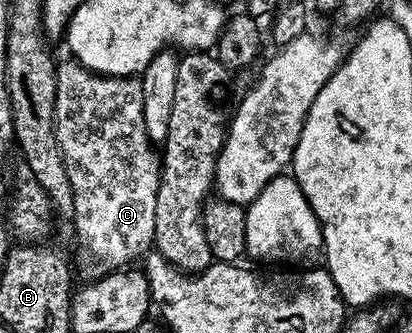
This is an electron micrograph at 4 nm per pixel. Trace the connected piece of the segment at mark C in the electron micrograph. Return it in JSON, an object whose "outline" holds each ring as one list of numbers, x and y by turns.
{"outline":[[66,59,56,69,56,107,54,108,54,126,56,139,60,143,60,151,64,155,64,167,68,167,68,179,72,179,72,195,74,196,74,216,72,224,78,232,78,241,106,267,126,267,143,256,151,248,156,227,156,195,158,194,158,175,160,172,160,153,152,144,144,127,144,95,142,82,134,77,104,77,101,73,91,73,82,68,77,61]]}

